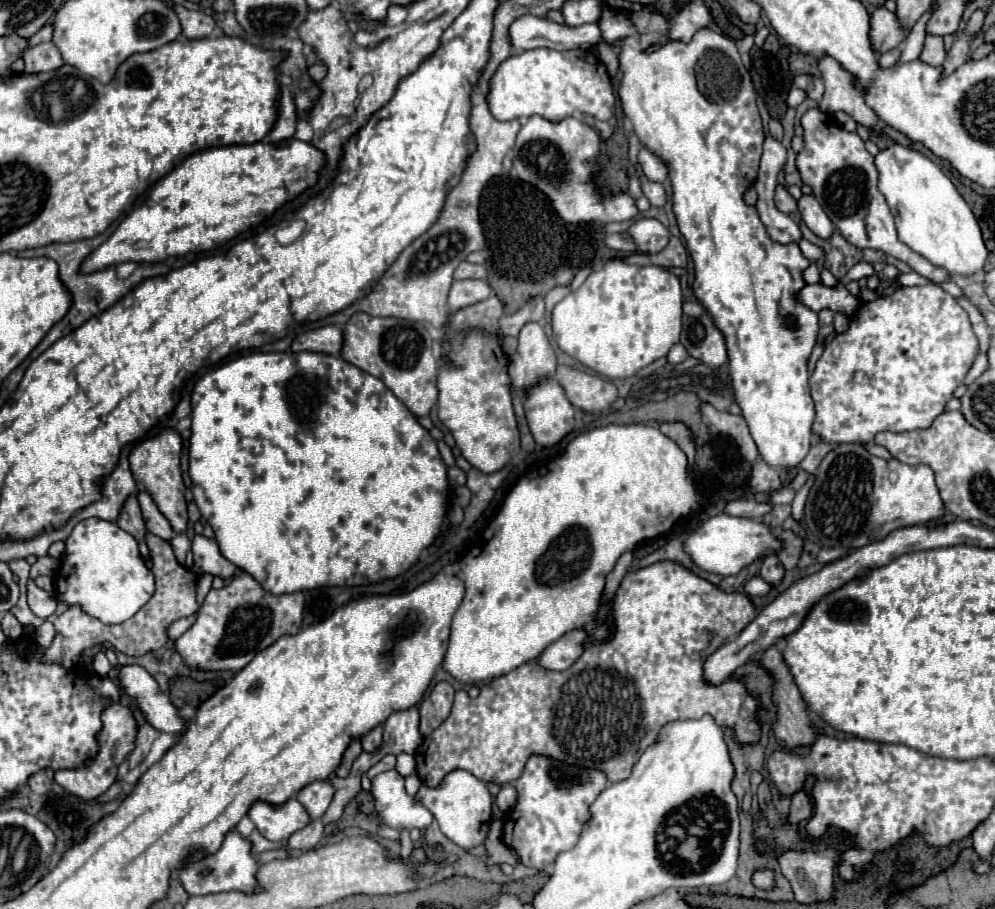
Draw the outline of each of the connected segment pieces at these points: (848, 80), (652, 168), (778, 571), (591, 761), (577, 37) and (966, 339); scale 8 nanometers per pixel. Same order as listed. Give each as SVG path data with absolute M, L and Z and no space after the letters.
M824 57L818 61L818 67L824 77L824 97L818 105L820 111L826 111L826 115L834 115L836 111L848 113L856 123L874 129L880 133L880 121L876 113L864 103L862 93L854 85L854 79L850 73L846 73L832 57Z
M640 149L638 153L638 163L640 163L640 169L642 173L646 175L646 179L650 181L656 181L656 183L662 183L666 177L668 177L668 167L664 165L664 161L660 157L656 157L654 153L650 153L648 149Z
M770 553L770 555L766 555L766 557L764 557L764 561L762 561L760 577L762 577L766 583L770 583L770 585L776 585L776 583L780 583L782 575L784 575L784 567L782 567L780 559L776 557L776 553Z
M660 561L650 567L630 571L622 579L612 613L614 629L610 637L594 641L570 669L548 671L536 661L530 661L484 685L476 699L470 699L466 691L456 691L450 717L424 737L415 753L420 780L428 787L438 787L450 771L464 769L486 783L514 783L522 775L528 757L536 753L554 757L568 765L600 769L614 783L630 775L632 765L640 757L640 743L650 727L662 727L678 719L698 719L702 715L712 715L718 725L732 727L742 743L758 741L760 723L754 717L758 701L746 693L744 683L734 679L724 681L718 687L708 687L702 679L704 659L724 641L736 639L742 627L756 617L752 601L742 593L722 593L706 579L696 577L678 563Z
M524 15L516 19L510 25L510 39L514 51L528 51L538 47L548 47L556 51L566 51L574 47L590 49L592 45L604 43L600 27L596 23L568 27L534 15Z
M940 285L898 287L892 295L880 295L870 303L862 303L852 315L844 333L826 343L822 357L810 375L810 395L816 405L812 431L824 443L868 443L876 433L906 433L928 429L932 421L944 413L952 393L962 385L978 355L978 337L972 331L968 313Z

